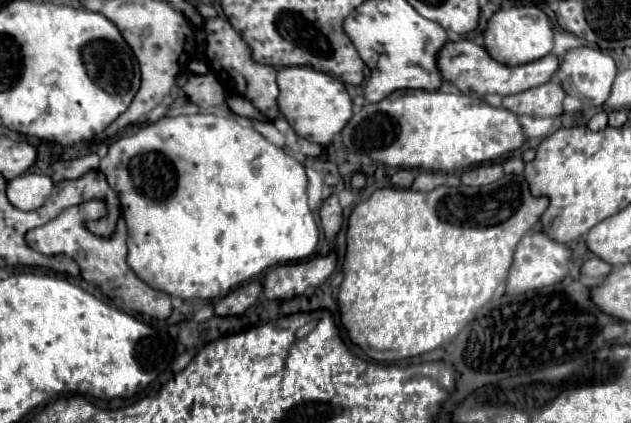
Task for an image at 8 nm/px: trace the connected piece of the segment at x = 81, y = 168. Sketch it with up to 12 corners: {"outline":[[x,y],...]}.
{"outline":[[95,154],[59,162],[53,180],[81,178],[99,166]]}

